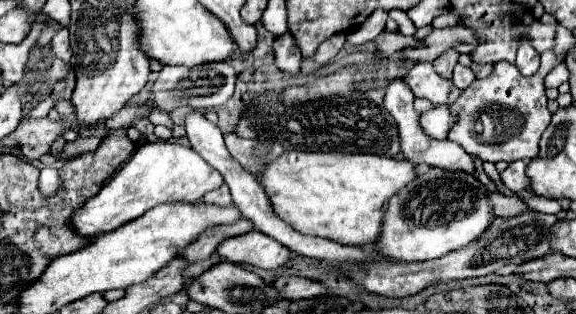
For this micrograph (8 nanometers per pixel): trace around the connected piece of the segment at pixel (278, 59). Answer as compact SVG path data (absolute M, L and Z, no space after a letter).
M283 34L273 40L273 54L275 54L275 64L283 74L287 76L299 74L299 66L303 58L291 34Z

